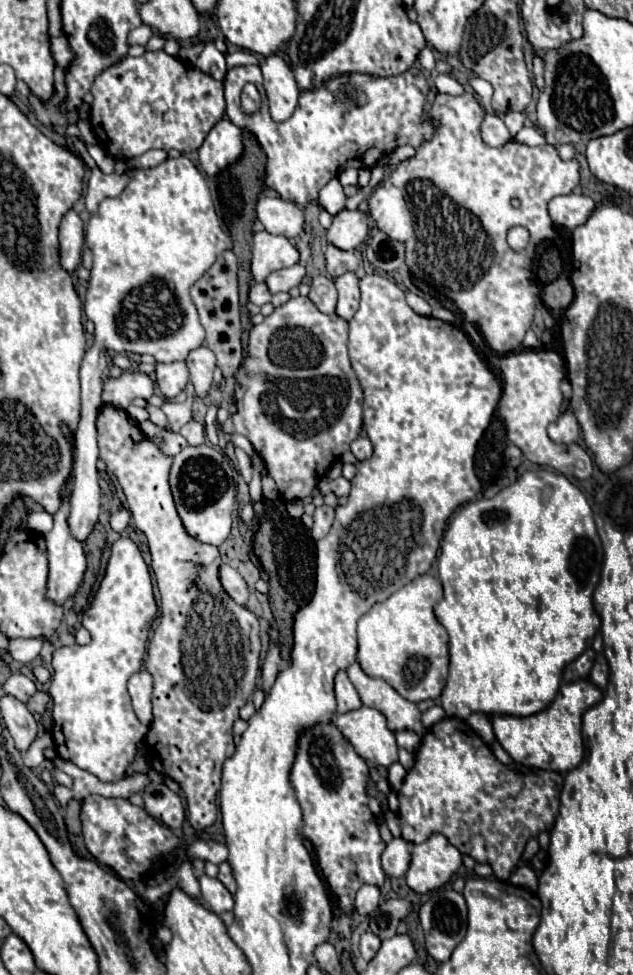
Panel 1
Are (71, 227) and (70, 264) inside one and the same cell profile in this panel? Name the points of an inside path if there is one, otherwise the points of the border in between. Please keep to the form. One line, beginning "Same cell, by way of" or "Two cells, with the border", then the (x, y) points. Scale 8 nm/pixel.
Same cell, by way of (74, 246)

